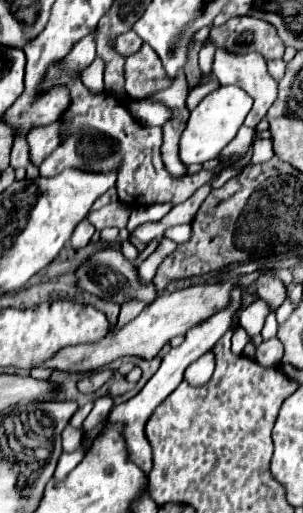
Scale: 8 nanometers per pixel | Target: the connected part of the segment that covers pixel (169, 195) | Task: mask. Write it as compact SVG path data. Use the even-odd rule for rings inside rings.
M56 61L48 65L44 79L40 83L40 93L48 93L52 87L66 87L70 93L70 105L60 117L60 137L62 143L56 147L40 165L40 175L54 175L62 169L86 169L86 171L106 171L117 169L116 187L119 200L124 205L144 207L154 203L182 203L194 195L196 189L210 183L214 175L218 175L224 167L238 161L238 155L230 159L220 159L220 163L212 171L200 171L196 175L184 175L180 179L172 179L166 171L160 147L162 147L162 129L146 123L134 121L128 109L122 103L108 97L104 91L94 93L78 77L70 77Z

